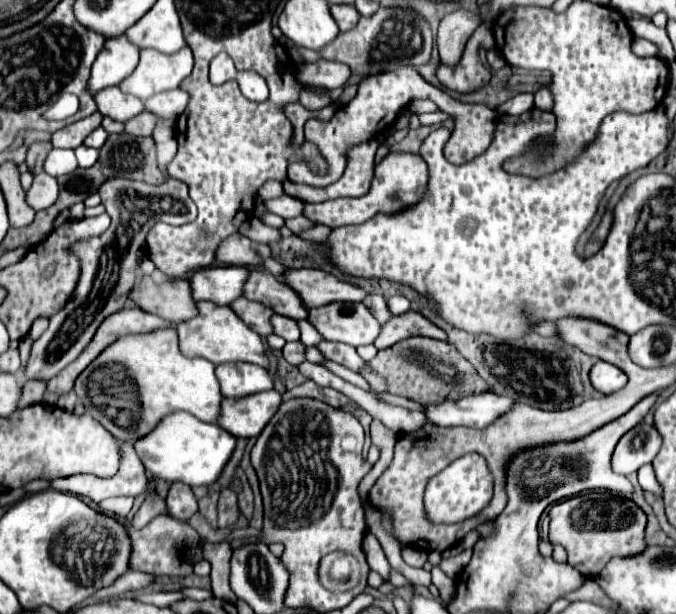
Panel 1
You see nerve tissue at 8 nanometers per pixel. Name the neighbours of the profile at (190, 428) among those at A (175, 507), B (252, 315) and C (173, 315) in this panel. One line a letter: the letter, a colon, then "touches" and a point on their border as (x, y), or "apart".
A: touches (183, 483)
B: apart
C: apart

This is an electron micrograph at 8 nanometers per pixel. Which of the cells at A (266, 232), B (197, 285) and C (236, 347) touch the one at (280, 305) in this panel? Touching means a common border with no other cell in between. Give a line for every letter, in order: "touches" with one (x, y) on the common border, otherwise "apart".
A: apart
B: touches (246, 281)
C: apart

